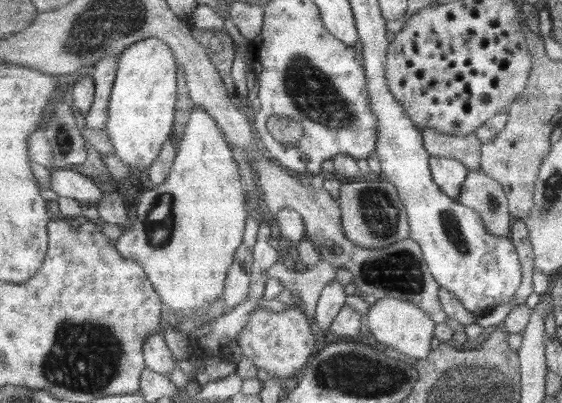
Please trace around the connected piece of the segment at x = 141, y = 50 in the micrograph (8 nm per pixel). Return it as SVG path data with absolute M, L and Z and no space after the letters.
M144 39L123 53L109 104L107 131L117 149L116 154L131 170L150 170L160 158L164 145L175 135L180 68L176 53L163 39Z

